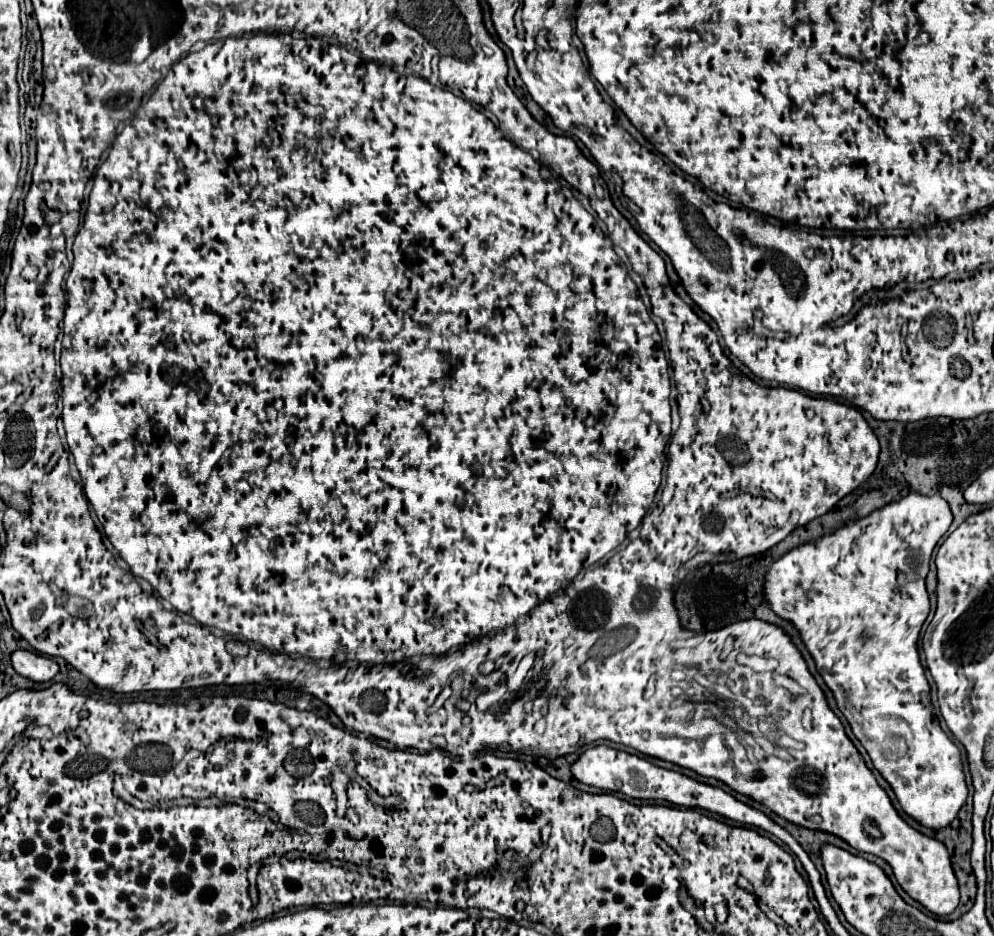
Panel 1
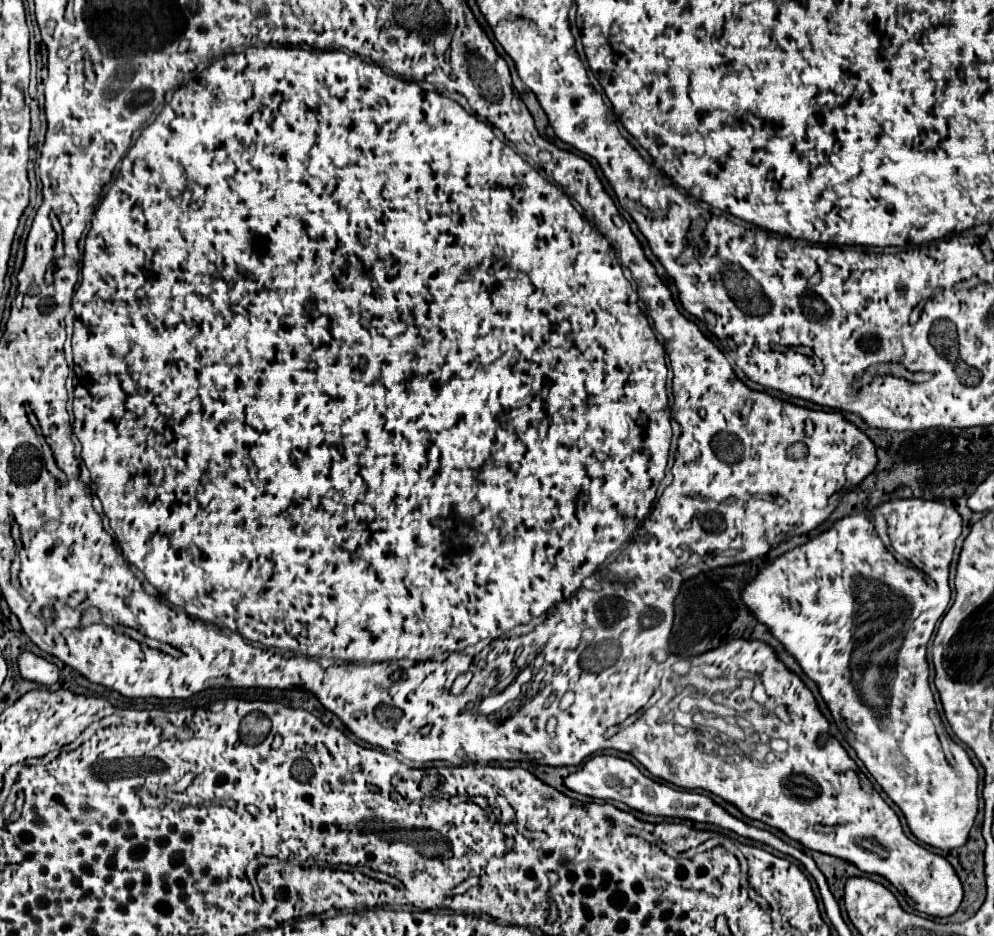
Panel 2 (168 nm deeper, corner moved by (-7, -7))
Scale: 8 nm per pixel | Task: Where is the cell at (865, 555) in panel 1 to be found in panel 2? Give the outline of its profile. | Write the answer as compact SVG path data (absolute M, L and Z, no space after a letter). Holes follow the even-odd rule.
M916 497L890 499L876 509L876 515L844 515L828 531L776 557L740 593L756 621L770 629L818 685L840 733L886 795L900 807L914 837L942 851L966 845L978 813L978 771L968 753L950 741L956 767L950 767L942 753L938 737L947 732L928 685L926 661L926 645L934 625L950 603L948 573L960 533L962 517L952 507ZM876 517L882 517L882 529L876 527ZM894 747L902 751L902 763L892 761L890 751Z

